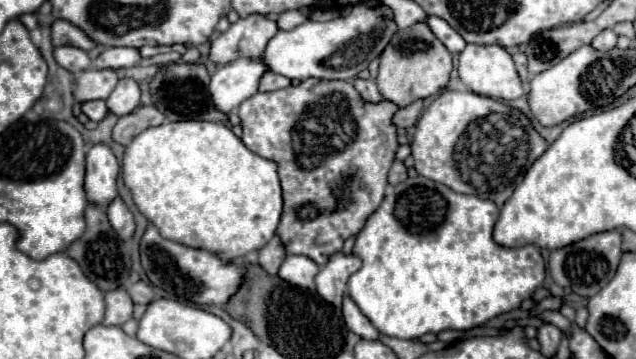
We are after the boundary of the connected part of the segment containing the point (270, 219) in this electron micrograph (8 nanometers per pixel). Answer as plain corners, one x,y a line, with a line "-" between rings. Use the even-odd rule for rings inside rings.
183,119
145,129
127,145
123,157
125,185
131,189
137,209
161,231
161,235
187,247
219,253
223,261
241,259
251,251
259,251
275,235
283,211
277,169
275,161
249,151
225,123
199,119

